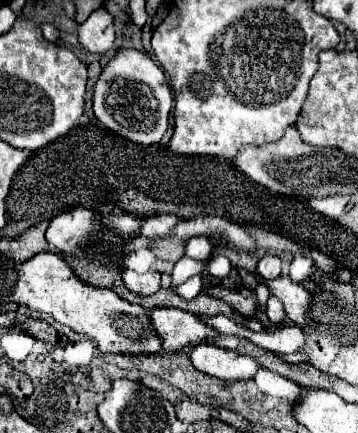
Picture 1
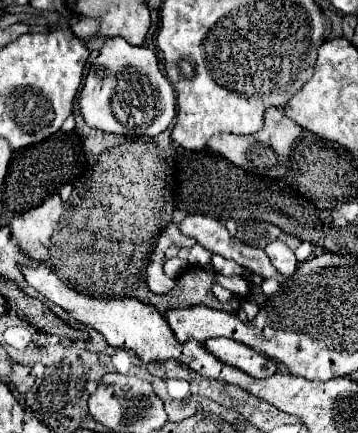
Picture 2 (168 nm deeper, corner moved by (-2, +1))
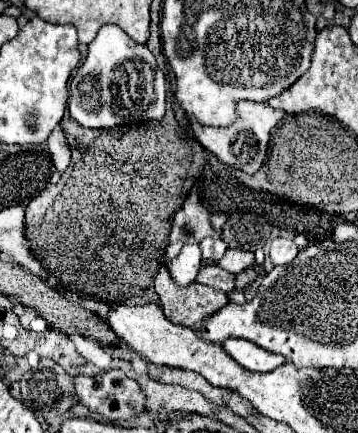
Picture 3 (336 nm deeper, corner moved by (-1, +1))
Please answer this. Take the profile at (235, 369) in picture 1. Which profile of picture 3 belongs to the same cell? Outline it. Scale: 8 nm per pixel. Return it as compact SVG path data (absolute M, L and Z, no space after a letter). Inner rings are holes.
M225 339L223 341L223 349L245 369L255 371L255 373L269 373L275 367L283 365L285 359L281 355L263 351L261 347L257 347L251 341L245 339Z

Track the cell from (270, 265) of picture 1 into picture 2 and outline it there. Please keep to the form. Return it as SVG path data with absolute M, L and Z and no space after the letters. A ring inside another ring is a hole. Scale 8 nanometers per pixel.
M272 241L266 245L266 253L272 261L272 265L276 267L276 271L284 277L290 277L296 269L296 257L294 253L290 251L290 247L282 241Z

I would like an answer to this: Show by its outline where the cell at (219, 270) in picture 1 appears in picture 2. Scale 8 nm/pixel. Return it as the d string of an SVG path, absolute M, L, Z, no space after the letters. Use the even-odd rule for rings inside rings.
M194 245L194 247L190 247L190 255L188 255L188 261L192 263L192 265L198 265L198 267L206 267L208 263L210 263L210 257L212 257L212 253L208 251L208 249L204 249L202 245Z

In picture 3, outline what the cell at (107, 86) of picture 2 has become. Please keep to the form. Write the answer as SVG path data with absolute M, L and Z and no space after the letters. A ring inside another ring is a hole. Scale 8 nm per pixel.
M105 25L91 41L85 63L79 65L71 79L69 95L69 113L79 125L89 129L113 129L119 125L159 121L165 115L167 81L145 45L135 43L121 27Z

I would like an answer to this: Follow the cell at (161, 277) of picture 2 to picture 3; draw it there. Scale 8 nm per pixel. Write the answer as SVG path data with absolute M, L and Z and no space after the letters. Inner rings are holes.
M163 265L155 277L155 293L161 299L161 309L171 323L195 327L207 315L213 315L229 303L221 289L191 283L191 287L179 287L167 267Z

